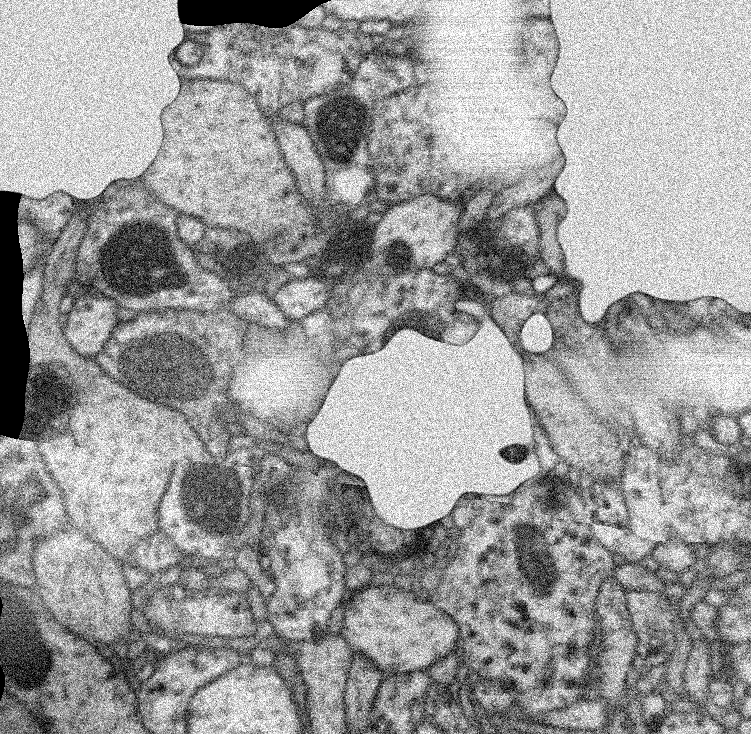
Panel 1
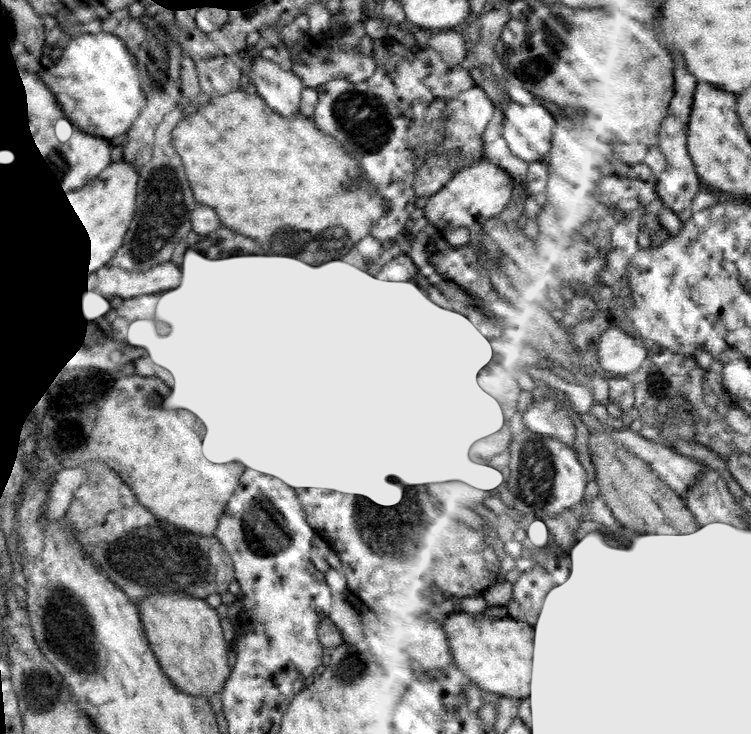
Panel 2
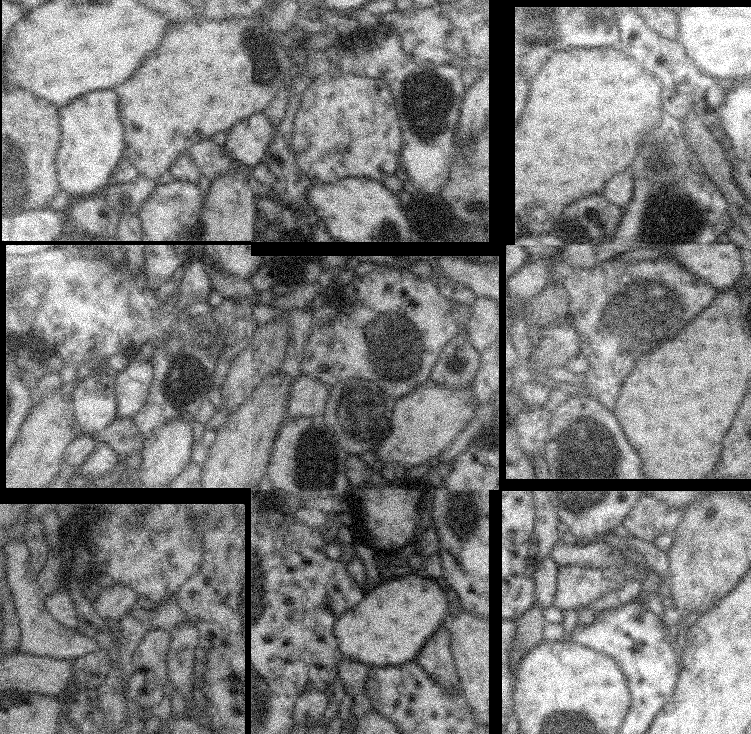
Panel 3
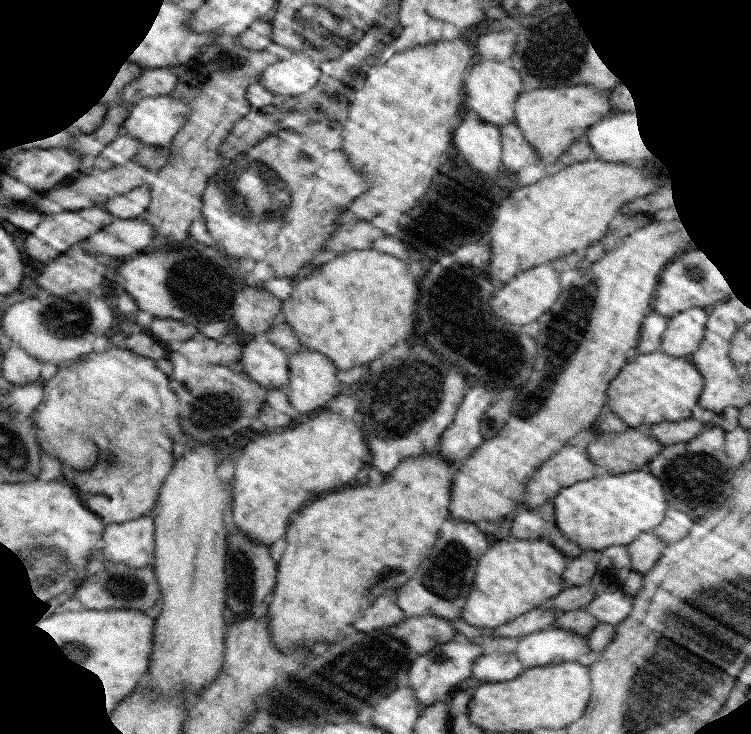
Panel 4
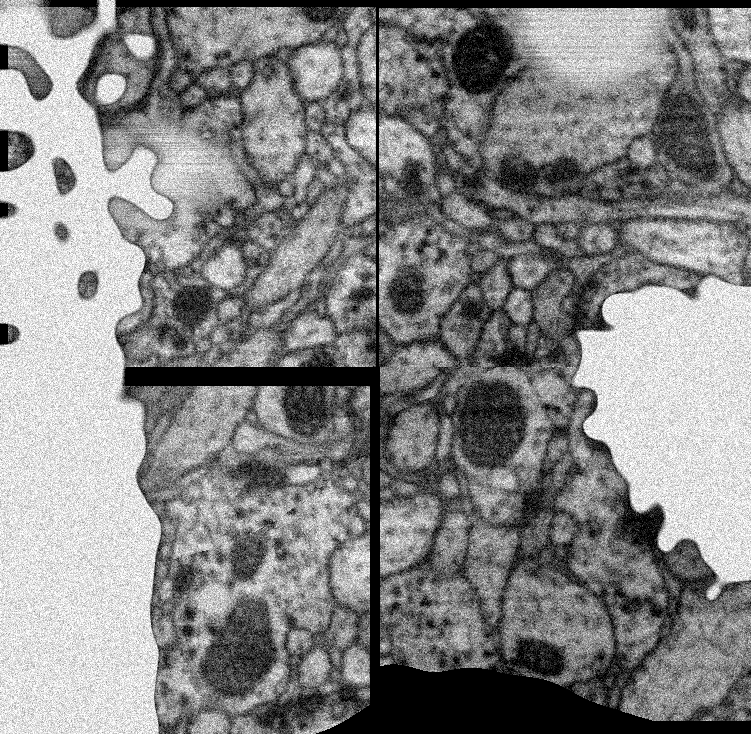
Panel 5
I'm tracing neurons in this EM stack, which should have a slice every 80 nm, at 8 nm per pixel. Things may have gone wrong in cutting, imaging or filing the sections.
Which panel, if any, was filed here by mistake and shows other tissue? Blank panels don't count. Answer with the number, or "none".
4

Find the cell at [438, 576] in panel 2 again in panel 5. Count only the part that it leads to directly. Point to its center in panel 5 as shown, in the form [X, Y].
[411, 445]

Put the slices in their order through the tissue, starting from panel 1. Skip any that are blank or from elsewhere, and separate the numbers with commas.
1, 3, 5, 2

